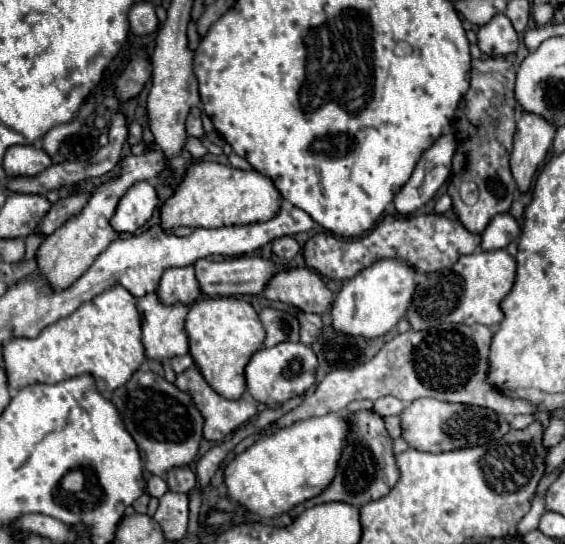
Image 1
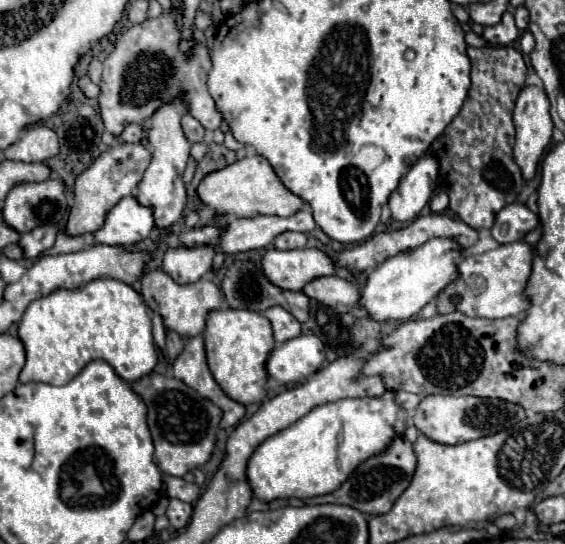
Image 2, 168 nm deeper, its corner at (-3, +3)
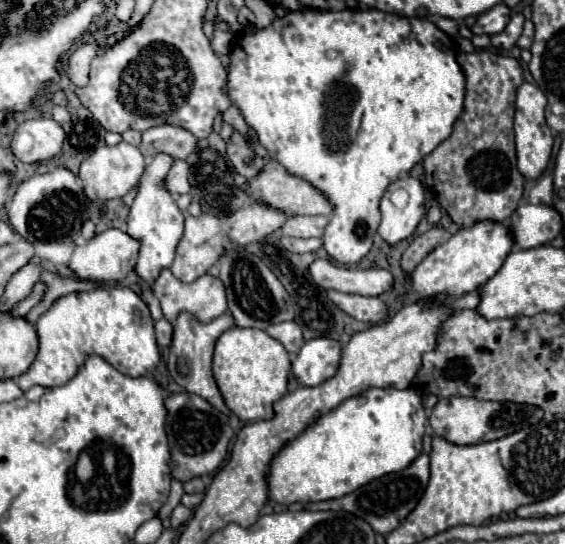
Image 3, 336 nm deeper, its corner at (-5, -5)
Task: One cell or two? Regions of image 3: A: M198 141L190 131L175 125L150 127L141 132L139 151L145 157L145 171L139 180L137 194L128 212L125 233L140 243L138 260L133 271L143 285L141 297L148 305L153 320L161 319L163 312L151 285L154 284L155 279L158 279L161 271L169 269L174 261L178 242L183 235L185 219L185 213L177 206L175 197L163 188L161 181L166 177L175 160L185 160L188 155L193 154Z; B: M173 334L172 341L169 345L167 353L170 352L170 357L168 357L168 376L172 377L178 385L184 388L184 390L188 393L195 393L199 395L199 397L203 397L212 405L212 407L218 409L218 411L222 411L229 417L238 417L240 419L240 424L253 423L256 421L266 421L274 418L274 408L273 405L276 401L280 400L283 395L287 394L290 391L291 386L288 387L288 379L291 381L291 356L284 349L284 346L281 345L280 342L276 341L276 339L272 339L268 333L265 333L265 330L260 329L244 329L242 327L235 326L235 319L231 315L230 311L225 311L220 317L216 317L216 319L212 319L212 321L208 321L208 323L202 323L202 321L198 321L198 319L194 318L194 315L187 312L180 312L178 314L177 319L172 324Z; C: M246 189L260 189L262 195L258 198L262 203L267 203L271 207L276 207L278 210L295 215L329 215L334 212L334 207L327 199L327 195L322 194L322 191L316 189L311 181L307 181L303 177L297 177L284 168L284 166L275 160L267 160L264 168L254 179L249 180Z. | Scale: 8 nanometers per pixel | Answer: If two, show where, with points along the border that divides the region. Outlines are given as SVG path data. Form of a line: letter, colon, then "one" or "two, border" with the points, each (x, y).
A: two, border (175, 159), (161, 153), (155, 155), (146, 163)
B: two, border (234, 326), (226, 330), (215, 341), (212, 354), (213, 379), (232, 416)
C: one

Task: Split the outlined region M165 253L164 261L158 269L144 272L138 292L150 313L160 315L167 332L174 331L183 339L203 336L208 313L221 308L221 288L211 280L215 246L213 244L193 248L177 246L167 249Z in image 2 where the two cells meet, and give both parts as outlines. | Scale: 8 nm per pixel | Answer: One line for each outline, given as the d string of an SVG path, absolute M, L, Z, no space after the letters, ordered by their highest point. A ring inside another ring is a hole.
M213 244L193 248L177 246L167 249L165 253L159 268L180 285L196 283L201 277L212 274L212 258L216 253Z
M160 268L144 272L140 280L141 294L150 313L160 315L167 332L174 331L183 339L193 336L203 336L205 332L205 319L210 311L221 308L221 288L217 287L211 280L211 275L201 277L196 283L180 285L172 280L167 273Z

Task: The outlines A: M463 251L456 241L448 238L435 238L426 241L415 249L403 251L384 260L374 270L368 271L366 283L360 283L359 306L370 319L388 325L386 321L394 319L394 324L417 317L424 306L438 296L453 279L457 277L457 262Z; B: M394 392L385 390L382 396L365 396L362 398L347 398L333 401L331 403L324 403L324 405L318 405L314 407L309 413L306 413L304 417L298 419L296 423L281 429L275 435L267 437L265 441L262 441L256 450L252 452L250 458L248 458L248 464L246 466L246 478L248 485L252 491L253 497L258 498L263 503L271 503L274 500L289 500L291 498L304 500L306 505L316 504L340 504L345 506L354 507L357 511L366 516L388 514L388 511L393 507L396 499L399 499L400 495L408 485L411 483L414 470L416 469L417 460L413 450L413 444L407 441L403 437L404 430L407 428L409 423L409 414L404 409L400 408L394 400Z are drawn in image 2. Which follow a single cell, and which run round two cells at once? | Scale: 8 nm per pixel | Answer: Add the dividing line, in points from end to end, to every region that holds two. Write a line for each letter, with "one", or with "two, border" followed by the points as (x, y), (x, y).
A: one
B: two, border (402, 436), (396, 436), (383, 450), (362, 460), (347, 478), (330, 492), (304, 500)

